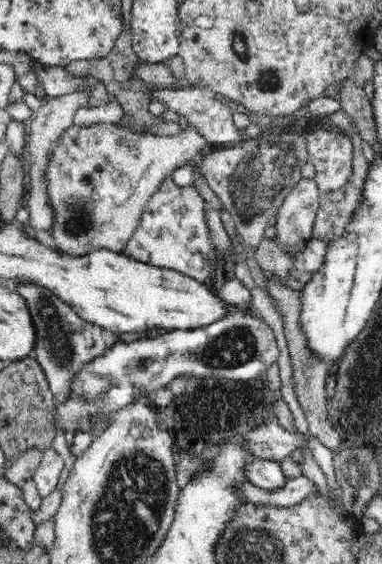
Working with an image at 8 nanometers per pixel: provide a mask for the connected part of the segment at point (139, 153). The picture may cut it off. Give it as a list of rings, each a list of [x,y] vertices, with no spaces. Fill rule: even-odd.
[[[112,123],[86,128],[73,124],[66,129],[51,151],[45,167],[46,193],[53,213],[51,235],[57,249],[70,256],[83,256],[104,248],[122,254],[128,239],[138,227],[142,213],[147,209],[148,201],[162,185],[163,178],[190,162],[197,153],[208,150],[208,140],[197,127],[190,125],[183,128],[180,134],[168,137],[139,135]]]

